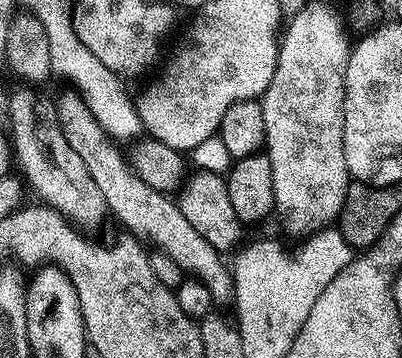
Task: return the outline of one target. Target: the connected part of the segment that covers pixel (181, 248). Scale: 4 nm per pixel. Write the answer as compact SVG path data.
M67 92L61 98L55 99L57 118L60 121L62 132L70 147L78 152L90 174L94 176L94 182L106 196L106 202L111 215L117 218L125 226L127 233L141 243L148 244L152 241L153 247L159 248L163 254L170 256L174 264L178 264L185 275L191 276L195 281L206 284L210 288L210 296L213 303L231 303L234 298L232 286L232 272L225 255L216 250L214 244L206 240L206 236L194 228L194 224L186 220L186 216L180 211L179 205L172 202L163 190L150 188L146 180L142 180L128 165L128 159L110 141L108 133L98 124L94 112L86 108L86 104L80 99L79 94Z

